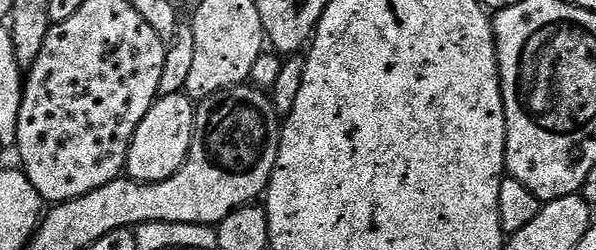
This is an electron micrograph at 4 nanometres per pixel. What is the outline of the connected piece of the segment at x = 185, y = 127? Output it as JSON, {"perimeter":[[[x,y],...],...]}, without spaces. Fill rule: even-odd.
{"perimeter":[[[185,93],[161,95],[132,136],[125,173],[135,182],[159,182],[176,173],[184,164],[194,139],[195,109],[195,103]]]}

